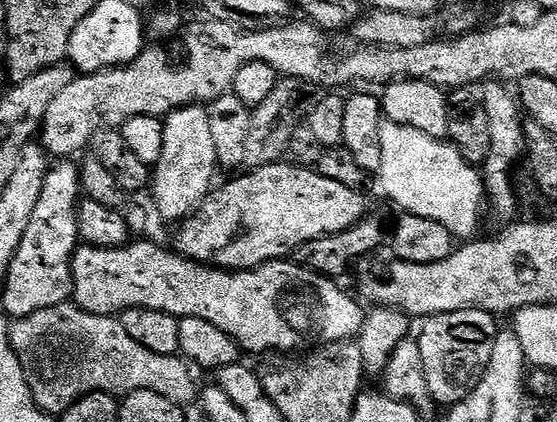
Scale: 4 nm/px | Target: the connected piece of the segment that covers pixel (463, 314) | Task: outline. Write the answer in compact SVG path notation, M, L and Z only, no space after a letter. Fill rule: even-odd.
M457 310L449 314L437 314L426 317L422 321L423 329L417 332L419 349L421 350L421 362L423 363L423 373L425 382L429 386L429 394L436 405L447 404L454 406L460 400L465 400L475 385L483 376L483 371L489 366L489 358L493 358L493 346L501 331L497 326L496 317L489 312L481 310Z

